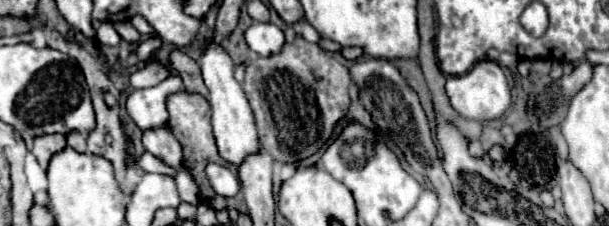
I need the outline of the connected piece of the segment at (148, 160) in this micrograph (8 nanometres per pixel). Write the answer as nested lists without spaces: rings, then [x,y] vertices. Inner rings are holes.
[[[145,152],[143,156],[139,156],[137,160],[139,168],[143,172],[159,172],[159,174],[169,174],[169,176],[175,176],[175,170],[171,170],[167,164],[161,164],[161,160],[157,160],[153,154]]]

